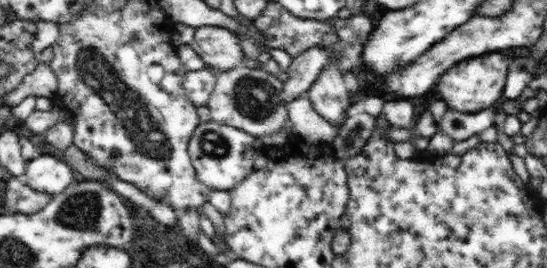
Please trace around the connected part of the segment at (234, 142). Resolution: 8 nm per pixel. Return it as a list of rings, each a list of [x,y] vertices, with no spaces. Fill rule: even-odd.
[[[215,121],[199,122],[187,142],[187,152],[199,180],[211,190],[230,191],[253,171],[253,162],[262,153],[261,138]]]

